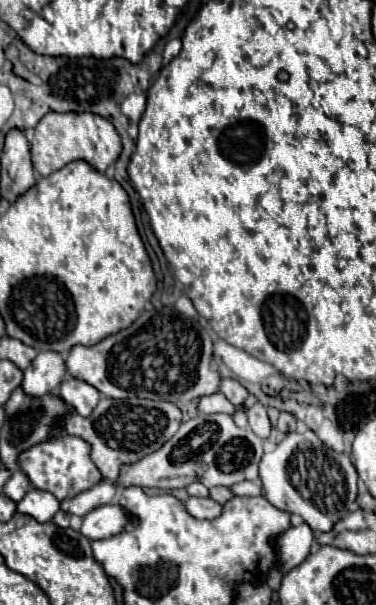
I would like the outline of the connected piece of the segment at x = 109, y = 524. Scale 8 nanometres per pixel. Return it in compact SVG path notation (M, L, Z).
M101 505L83 517L81 533L91 541L107 539L107 537L123 531L127 521L129 521L129 515L125 515L125 511L121 511L121 507Z

